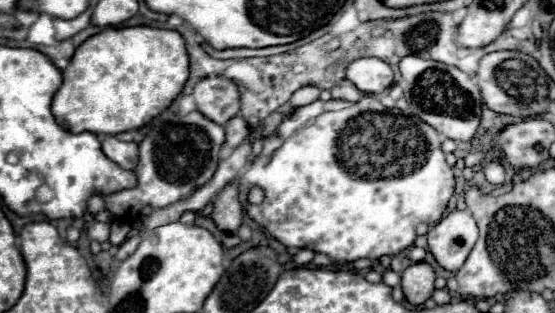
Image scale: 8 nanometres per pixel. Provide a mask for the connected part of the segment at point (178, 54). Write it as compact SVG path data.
M134 26L134 28L106 28L90 36L72 56L68 68L62 72L64 82L54 94L52 114L56 122L74 134L94 132L116 136L120 132L146 126L152 118L164 112L172 100L182 92L188 80L188 52L186 42L176 30Z

